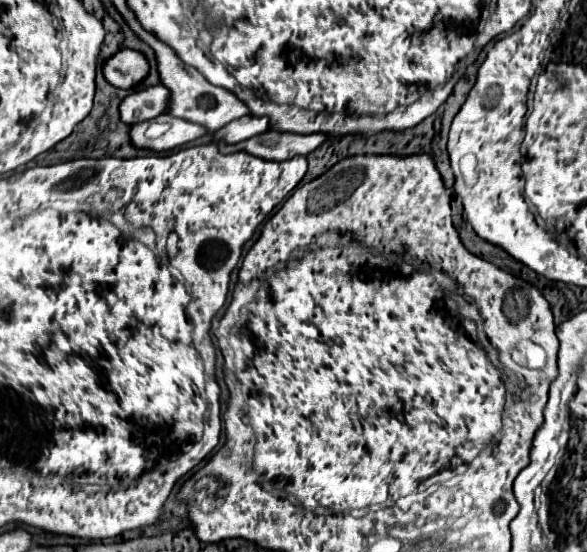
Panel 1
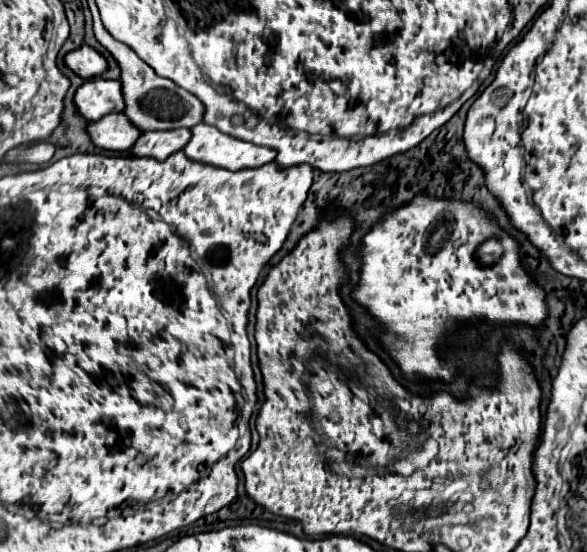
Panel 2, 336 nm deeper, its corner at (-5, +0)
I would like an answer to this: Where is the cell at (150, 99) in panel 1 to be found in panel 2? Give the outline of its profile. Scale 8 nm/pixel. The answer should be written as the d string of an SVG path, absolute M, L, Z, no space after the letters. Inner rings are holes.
M87 80L73 96L77 114L85 120L99 120L105 114L123 110L123 92L119 80Z

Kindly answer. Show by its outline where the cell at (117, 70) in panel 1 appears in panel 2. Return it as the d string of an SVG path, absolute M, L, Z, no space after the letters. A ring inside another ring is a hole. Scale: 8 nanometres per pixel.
M83 44L81 48L65 56L65 66L73 70L77 76L81 76L83 80L91 80L101 76L107 70L107 60L97 50Z

